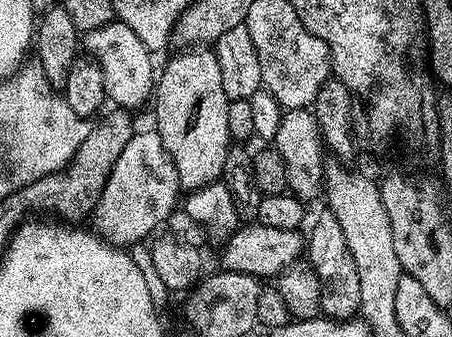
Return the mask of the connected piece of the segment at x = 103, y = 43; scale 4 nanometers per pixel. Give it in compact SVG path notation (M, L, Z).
M116 19L97 31L89 31L82 38L81 45L86 56L98 65L101 75L105 77L107 101L115 104L112 106L123 111L136 111L146 101L148 104L152 100L157 84L157 69L151 66L153 53L145 47L145 43L141 43L141 39L137 39L133 27Z

